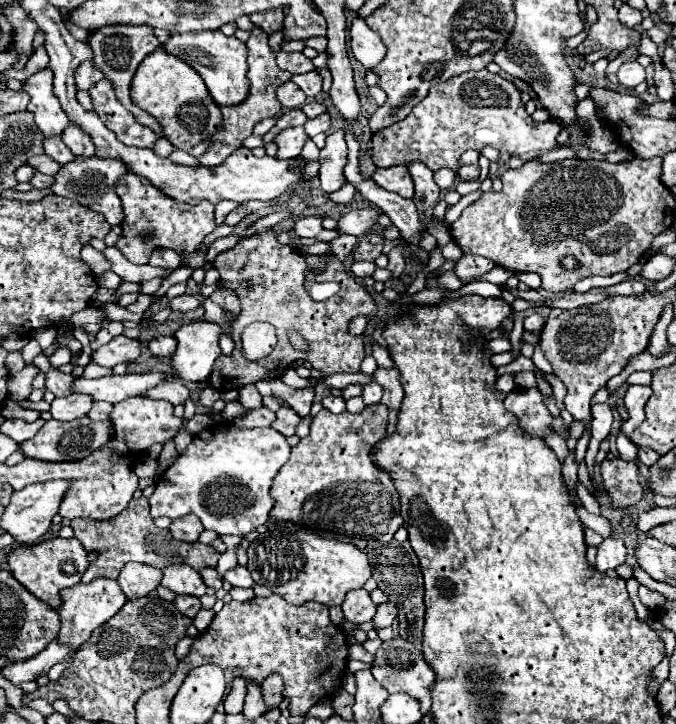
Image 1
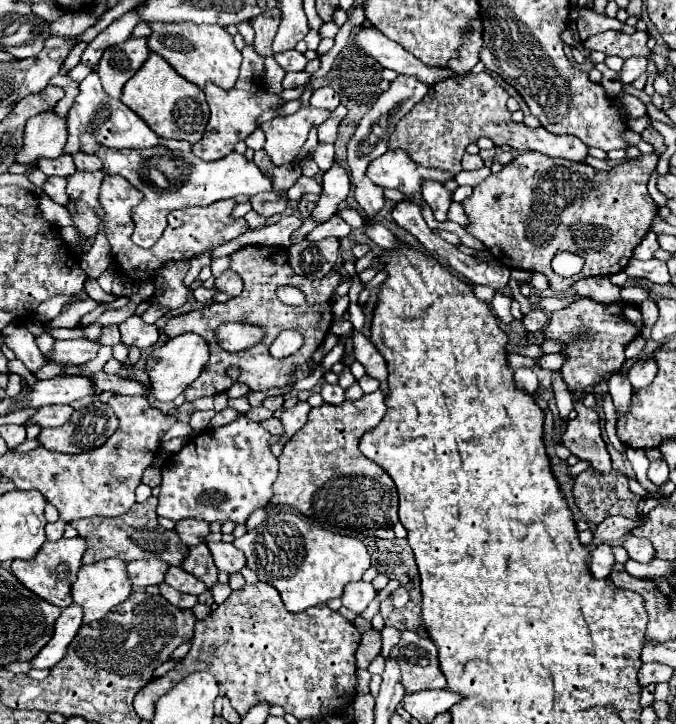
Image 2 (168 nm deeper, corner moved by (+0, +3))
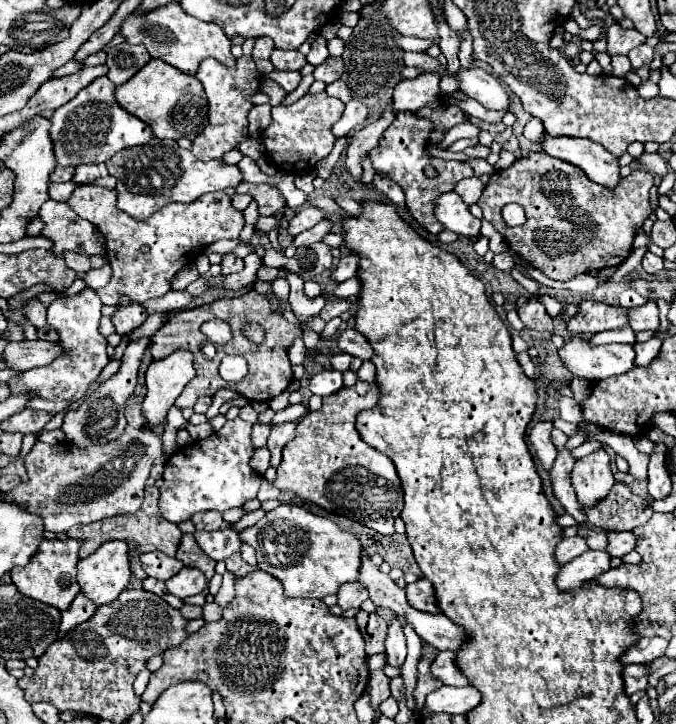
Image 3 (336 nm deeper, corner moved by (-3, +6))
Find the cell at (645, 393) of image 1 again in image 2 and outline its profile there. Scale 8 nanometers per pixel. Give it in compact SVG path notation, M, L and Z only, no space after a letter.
M636 359L628 371L628 379L634 389L644 389L652 383L656 375L656 361L652 359Z

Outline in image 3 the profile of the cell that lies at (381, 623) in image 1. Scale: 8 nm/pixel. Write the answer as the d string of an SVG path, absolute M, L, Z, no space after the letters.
M421 578L421 580L407 586L407 600L413 608L417 608L421 612L431 612L431 614L441 612L439 606L437 606L435 588L427 578Z

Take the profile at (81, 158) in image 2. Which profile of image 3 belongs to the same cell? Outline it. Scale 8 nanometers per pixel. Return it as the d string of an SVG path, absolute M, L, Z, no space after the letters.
M81 164L79 168L75 168L75 174L73 174L73 182L75 184L89 184L97 178L103 178L107 176L107 166L105 164Z

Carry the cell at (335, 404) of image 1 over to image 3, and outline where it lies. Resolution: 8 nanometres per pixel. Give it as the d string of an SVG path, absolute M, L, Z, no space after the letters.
M323 370L315 374L309 382L309 390L317 396L331 396L339 388L343 388L343 376L337 370Z

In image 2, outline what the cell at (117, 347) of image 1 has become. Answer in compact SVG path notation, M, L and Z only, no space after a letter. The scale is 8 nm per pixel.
M68 339L54 343L54 355L48 361L60 361L64 365L78 365L94 359L98 355L100 343L88 339Z

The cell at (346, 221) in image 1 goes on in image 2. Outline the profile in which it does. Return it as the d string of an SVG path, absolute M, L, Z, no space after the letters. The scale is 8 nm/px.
M332 215L332 219L328 219L326 223L318 225L312 233L308 233L308 241L320 241L324 237L344 239L348 235L350 235L350 225L340 215Z

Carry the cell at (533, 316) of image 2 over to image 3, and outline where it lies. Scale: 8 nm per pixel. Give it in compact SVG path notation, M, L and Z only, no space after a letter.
M537 296L529 298L529 302L523 304L517 312L519 312L519 318L525 322L527 328L537 330L537 332L541 332L541 334L553 330L553 320L551 320L549 314L545 312L545 306L539 302Z

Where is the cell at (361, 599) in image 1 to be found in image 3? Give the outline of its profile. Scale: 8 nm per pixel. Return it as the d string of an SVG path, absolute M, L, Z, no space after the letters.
M349 582L349 584L343 584L337 592L337 604L343 608L343 610L357 610L365 600L369 598L367 590L357 584L357 582Z

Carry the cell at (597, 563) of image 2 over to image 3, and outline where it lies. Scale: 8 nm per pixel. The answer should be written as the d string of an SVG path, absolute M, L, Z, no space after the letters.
M587 550L585 554L567 562L559 570L555 584L559 590L575 590L575 588L581 588L583 584L595 580L599 574L607 572L609 568L611 566L609 566L609 554L607 552Z

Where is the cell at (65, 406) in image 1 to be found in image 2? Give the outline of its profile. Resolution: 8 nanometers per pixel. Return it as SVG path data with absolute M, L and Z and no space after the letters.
M48 405L48 407L40 407L40 411L26 423L38 423L40 427L60 427L70 419L72 413L74 409L70 405Z

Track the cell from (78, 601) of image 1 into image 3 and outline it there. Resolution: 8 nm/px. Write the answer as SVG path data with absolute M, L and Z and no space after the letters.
M109 540L91 556L77 562L81 592L97 606L113 602L129 586L129 578L129 556L123 540Z

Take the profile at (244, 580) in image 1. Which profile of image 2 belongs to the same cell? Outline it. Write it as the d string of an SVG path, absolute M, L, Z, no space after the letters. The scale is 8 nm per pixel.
M216 543L212 545L212 555L214 555L214 561L216 561L216 567L220 571L226 571L228 575L232 573L240 573L242 567L246 567L246 559L244 555L232 545L232 543Z

